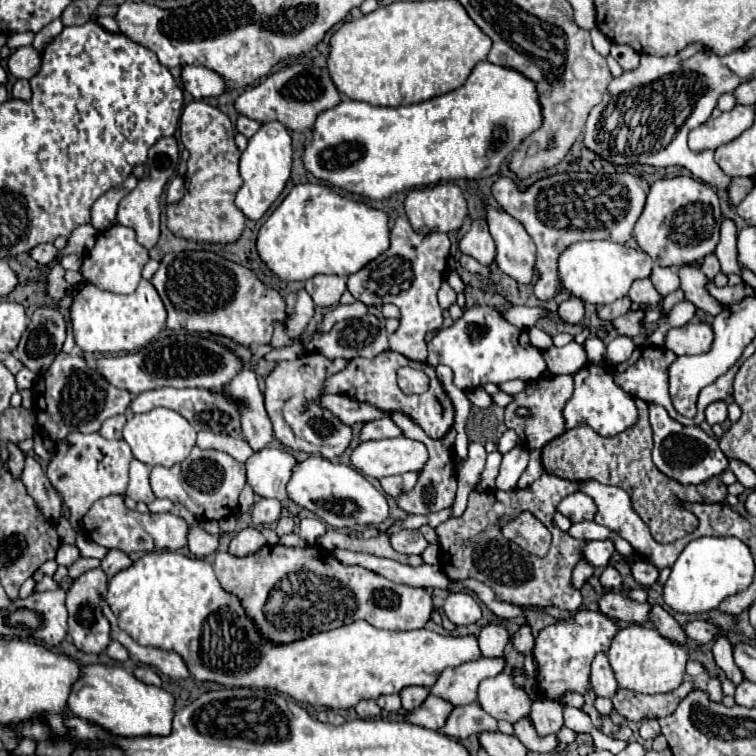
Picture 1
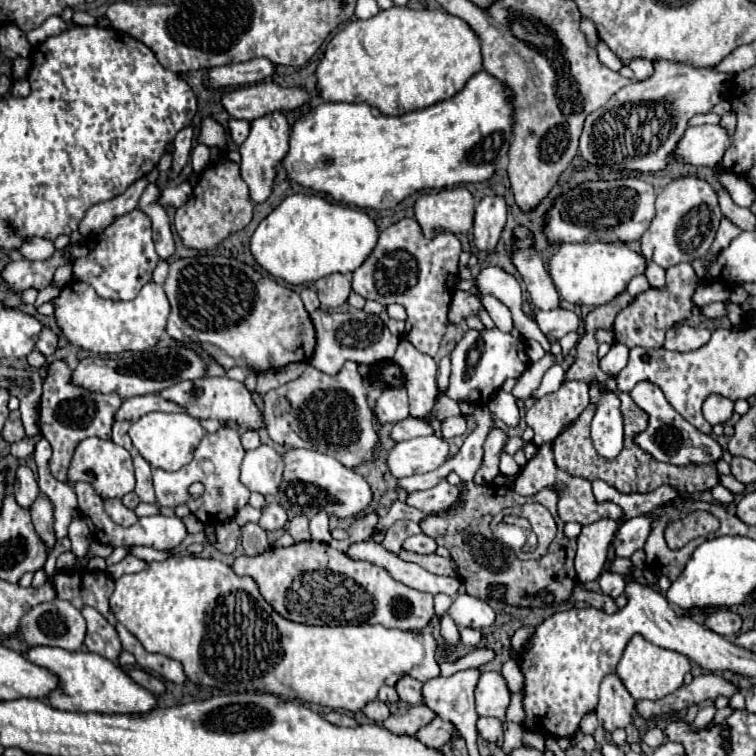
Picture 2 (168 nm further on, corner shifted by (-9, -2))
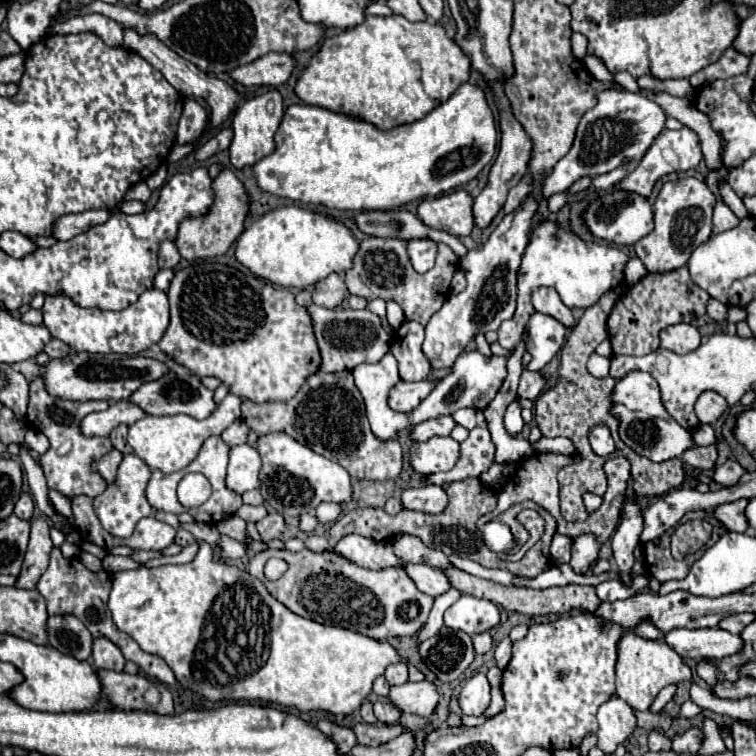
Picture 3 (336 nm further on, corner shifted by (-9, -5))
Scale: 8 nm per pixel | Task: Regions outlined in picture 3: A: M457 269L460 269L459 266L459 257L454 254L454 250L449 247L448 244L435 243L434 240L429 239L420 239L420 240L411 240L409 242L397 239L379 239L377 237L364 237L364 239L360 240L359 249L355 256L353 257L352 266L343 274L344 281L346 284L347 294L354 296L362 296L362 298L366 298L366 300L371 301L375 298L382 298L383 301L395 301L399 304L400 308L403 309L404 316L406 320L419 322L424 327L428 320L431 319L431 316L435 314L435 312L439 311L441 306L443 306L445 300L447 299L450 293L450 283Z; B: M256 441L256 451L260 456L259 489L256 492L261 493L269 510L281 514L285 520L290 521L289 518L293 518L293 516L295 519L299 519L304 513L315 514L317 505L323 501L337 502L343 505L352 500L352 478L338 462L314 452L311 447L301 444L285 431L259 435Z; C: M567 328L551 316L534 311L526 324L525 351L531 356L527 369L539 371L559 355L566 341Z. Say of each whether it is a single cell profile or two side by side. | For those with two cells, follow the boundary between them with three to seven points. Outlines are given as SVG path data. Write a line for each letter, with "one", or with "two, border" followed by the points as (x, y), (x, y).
A: two, border (408, 242), (405, 248), (407, 259), (420, 273), (429, 270), (434, 263), (437, 243)
B: one
C: one

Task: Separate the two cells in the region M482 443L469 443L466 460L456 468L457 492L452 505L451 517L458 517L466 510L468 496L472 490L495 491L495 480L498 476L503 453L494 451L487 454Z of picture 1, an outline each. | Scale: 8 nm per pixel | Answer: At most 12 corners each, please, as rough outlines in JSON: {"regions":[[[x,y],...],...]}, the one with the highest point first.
{"regions":[[[469,443],[456,468],[457,492],[451,517],[466,510],[488,458],[482,443]],[[503,453],[488,454],[475,491],[496,490]]]}

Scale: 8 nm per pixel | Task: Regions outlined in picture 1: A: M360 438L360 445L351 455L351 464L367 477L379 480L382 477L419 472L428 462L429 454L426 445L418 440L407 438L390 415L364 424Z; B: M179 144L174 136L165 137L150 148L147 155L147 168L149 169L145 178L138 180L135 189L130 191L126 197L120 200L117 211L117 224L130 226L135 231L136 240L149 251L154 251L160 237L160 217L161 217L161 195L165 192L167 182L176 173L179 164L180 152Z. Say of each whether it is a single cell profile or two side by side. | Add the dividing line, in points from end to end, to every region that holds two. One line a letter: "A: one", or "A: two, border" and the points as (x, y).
A: two, border (403, 434), (382, 438), (361, 442)
B: one

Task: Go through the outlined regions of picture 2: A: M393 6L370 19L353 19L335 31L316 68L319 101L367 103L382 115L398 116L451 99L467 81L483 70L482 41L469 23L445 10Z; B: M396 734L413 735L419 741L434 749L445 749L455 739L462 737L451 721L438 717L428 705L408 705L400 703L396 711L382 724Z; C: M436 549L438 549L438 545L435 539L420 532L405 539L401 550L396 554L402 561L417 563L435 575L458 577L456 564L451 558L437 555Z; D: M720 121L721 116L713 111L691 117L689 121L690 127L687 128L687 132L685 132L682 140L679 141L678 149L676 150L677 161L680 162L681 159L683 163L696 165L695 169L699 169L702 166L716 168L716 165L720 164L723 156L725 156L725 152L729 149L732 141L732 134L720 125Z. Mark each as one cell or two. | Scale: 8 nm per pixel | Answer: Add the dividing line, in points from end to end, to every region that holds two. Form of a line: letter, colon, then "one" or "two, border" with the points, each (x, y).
A: one
B: two, border (437, 715), (425, 725), (413, 735)
C: two, border (402, 548), (417, 553), (434, 553)
D: two, border (719, 124), (701, 123), (690, 127)

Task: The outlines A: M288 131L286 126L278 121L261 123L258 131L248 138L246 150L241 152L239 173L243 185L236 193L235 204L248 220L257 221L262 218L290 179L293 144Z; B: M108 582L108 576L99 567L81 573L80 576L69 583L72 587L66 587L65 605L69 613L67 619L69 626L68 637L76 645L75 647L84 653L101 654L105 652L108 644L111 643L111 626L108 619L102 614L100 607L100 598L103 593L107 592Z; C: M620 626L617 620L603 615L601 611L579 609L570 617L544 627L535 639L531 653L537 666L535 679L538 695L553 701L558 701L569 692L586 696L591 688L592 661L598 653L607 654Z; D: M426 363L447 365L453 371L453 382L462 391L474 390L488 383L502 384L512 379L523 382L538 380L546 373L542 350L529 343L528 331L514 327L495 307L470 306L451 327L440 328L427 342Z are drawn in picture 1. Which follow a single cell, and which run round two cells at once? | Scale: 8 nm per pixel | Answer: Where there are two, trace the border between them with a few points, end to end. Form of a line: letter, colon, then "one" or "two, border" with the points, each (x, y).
A: one
B: one
C: one
D: one

